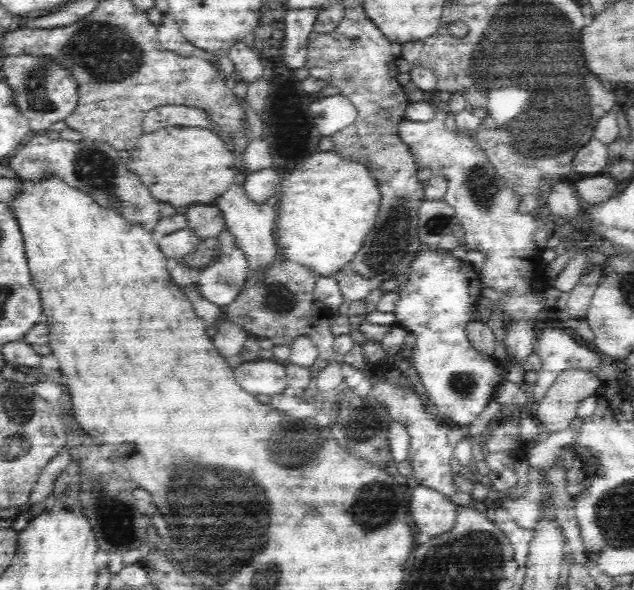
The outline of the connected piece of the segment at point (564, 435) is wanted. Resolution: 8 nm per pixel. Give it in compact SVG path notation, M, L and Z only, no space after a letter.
M569 428L552 433L546 441L535 445L533 449L529 449L526 457L531 466L539 466L546 469L556 463L556 451L560 447L575 444L578 438L579 428Z

